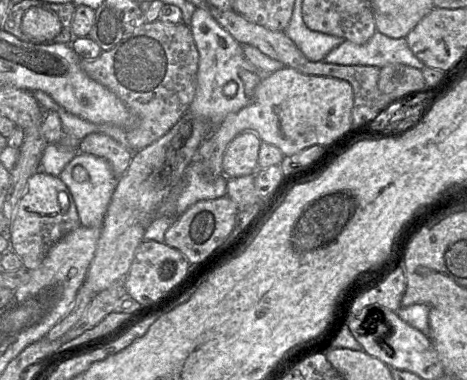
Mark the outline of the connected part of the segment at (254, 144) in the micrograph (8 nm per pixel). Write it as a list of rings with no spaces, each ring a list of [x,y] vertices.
[[[252,131],[237,135],[224,152],[222,166],[226,177],[255,175],[258,170],[259,136]]]

